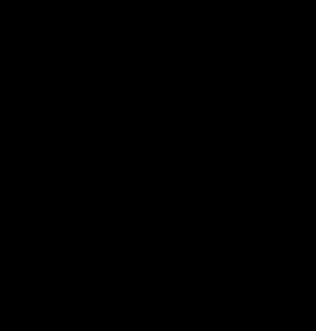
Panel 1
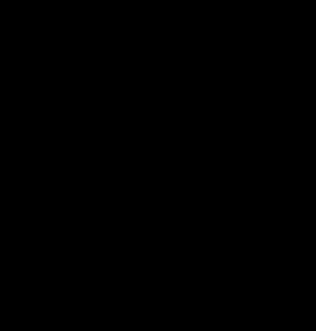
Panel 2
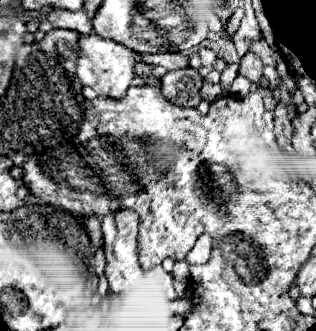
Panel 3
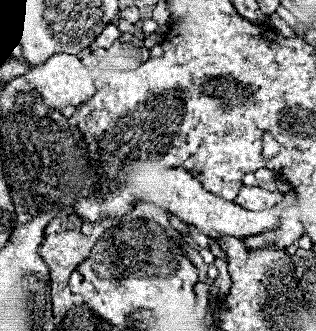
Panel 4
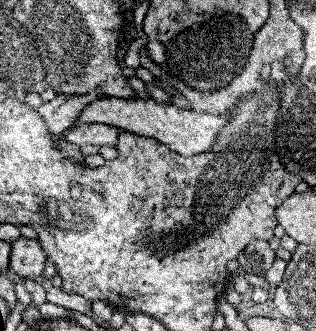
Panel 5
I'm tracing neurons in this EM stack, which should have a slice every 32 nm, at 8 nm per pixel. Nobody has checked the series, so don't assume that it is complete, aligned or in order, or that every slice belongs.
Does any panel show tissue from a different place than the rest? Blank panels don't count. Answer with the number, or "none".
none

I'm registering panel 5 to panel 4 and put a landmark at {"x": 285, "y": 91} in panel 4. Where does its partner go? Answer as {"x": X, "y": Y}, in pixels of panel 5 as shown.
{"x": 94, "y": 248}

